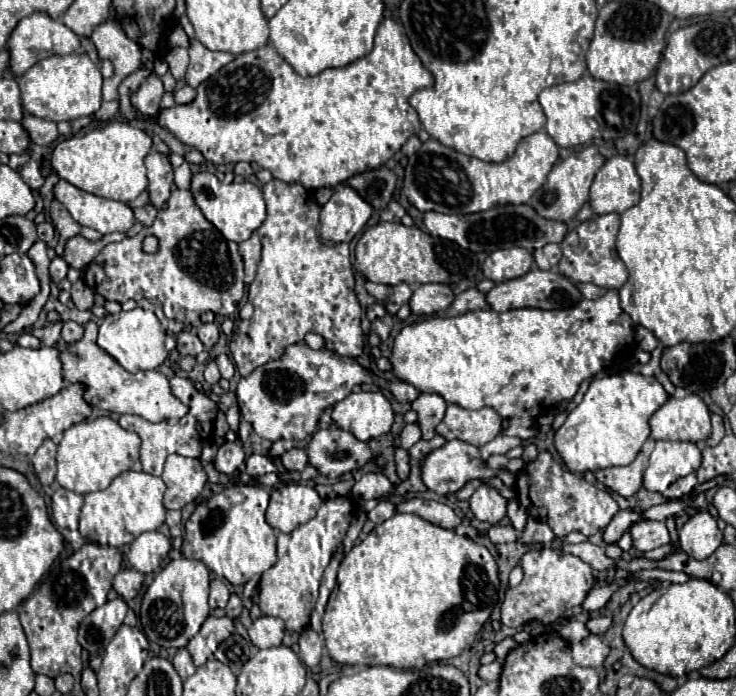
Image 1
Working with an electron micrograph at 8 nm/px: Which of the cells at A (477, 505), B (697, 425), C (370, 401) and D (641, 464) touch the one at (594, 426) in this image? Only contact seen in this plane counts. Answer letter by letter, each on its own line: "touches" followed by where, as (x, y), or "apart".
A: apart
B: touches (654, 413)
C: apart
D: touches (617, 465)

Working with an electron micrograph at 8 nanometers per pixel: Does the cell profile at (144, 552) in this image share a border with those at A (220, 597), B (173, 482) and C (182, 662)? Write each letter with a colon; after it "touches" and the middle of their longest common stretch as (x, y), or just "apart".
A: apart
B: apart
C: apart

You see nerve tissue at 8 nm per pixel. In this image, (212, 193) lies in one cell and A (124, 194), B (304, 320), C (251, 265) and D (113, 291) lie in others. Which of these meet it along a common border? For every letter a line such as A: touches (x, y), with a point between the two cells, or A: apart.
A: apart
B: touches (265, 207)
C: touches (246, 239)
D: touches (210, 221)

